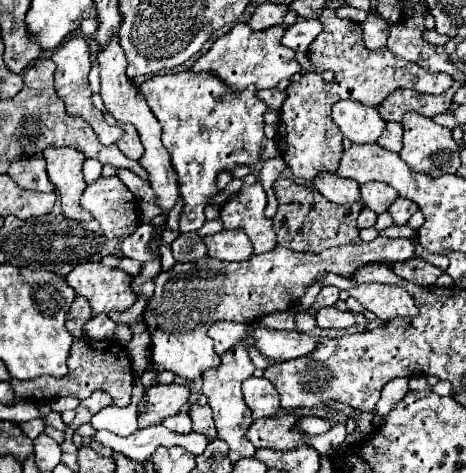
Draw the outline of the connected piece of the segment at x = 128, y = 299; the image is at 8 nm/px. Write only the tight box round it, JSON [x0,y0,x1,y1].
[67,264,137,316]

